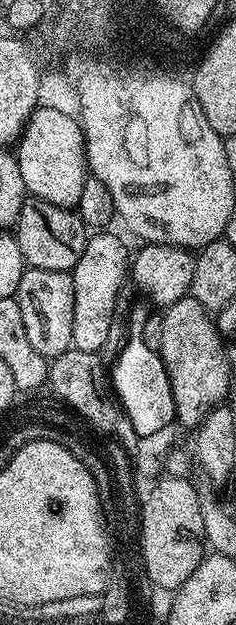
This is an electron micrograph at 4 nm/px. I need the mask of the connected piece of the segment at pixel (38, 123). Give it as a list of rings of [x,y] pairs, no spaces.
[[[35,108],[20,133],[16,155],[29,195],[52,202],[52,206],[77,209],[88,175],[88,165],[86,138],[81,123],[75,117],[50,108]]]

